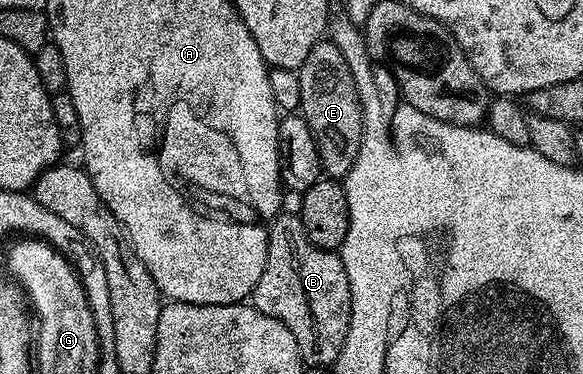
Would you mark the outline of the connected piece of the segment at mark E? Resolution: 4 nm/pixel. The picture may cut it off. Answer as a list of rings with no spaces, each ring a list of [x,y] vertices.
[[[321,40],[314,44],[314,48],[310,48],[310,56],[306,56],[298,73],[302,90],[298,113],[301,118],[306,120],[310,132],[314,136],[314,144],[318,144],[320,169],[327,177],[342,180],[350,172],[364,139],[364,109],[356,91],[354,76],[346,64],[346,56],[342,56],[340,49],[331,40]]]

